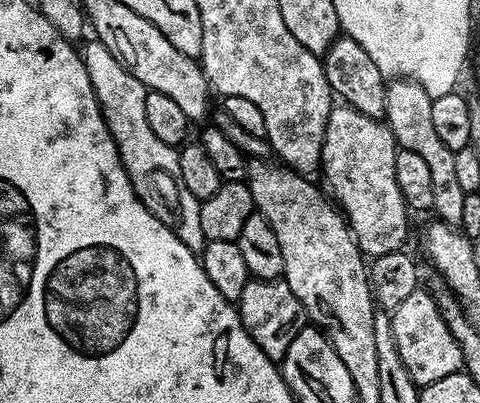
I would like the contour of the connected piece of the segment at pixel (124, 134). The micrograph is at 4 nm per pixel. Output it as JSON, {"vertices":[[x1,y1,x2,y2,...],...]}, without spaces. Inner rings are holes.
{"vertices":[[95,38,83,45,82,55,86,74,90,74,90,86,94,86,94,94,100,103,106,126,118,146,118,154,130,182,134,186,136,196,186,246,191,252,201,253,206,243,202,234,202,218,200,217,200,201,186,190,182,182,182,169,178,167,179,151,173,145,162,142,162,138,154,135,150,121,146,119,146,94,148,89,114,58,106,46],[89,43,89,44,88,44],[88,44,88,45,87,45]]}

